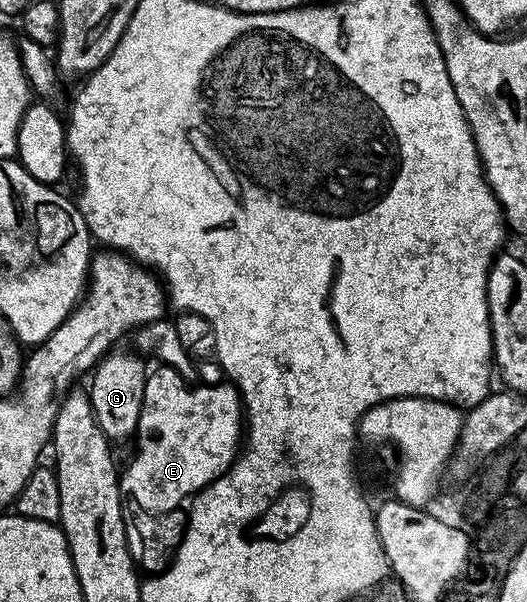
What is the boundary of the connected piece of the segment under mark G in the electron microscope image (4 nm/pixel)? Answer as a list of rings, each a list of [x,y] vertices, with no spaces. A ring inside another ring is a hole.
[[[120,349],[113,350],[96,364],[90,375],[90,378],[92,378],[92,387],[89,386],[87,388],[88,400],[92,403],[94,417],[102,429],[102,433],[110,441],[117,441],[116,439],[131,440],[136,434],[136,426],[142,413],[142,401],[146,398],[147,391],[144,390],[150,387],[150,367],[147,367],[139,359],[139,357],[141,358],[139,354],[136,355],[123,355]]]

